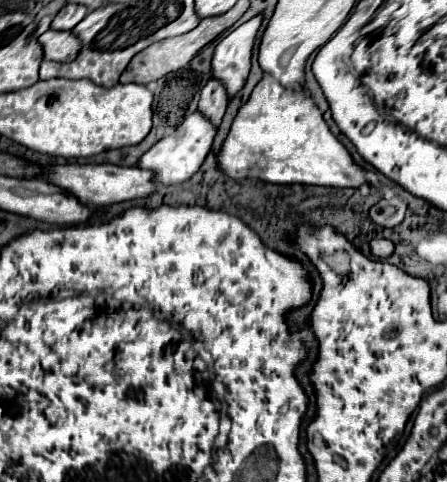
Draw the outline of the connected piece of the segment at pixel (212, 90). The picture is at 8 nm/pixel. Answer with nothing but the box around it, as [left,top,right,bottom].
[198,78,228,126]

